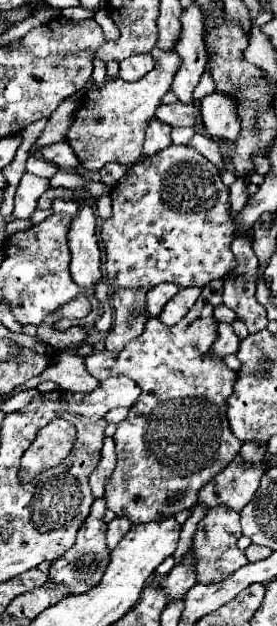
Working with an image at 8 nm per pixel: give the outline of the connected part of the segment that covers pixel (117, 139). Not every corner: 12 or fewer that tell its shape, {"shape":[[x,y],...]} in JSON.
{"shape":[[154,48],[142,80],[86,92],[66,138],[86,170],[142,158],[180,66]]}

